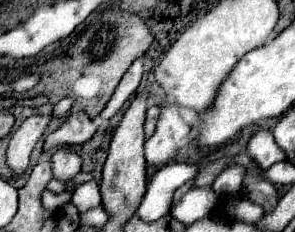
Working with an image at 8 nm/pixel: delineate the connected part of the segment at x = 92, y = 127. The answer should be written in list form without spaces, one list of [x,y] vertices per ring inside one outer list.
[[[71,112],[63,126],[47,136],[47,142],[51,146],[75,146],[85,144],[95,134],[97,124],[85,114],[85,112]]]

